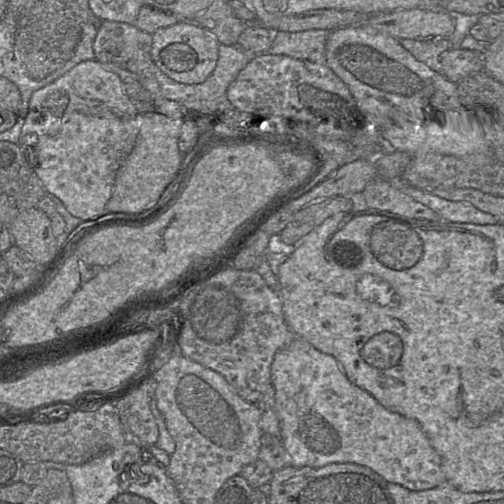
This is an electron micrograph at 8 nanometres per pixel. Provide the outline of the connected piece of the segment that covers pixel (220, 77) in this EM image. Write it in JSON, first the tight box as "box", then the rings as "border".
{"box":[149,45,253,110],"border":[[[219,45],[218,60],[212,74],[200,84],[183,84],[170,79],[155,64],[150,64],[149,70],[153,73],[160,86],[163,97],[181,103],[191,110],[228,110],[231,104],[227,98],[227,90],[231,83],[248,62],[253,58],[252,53],[247,53],[238,45]]]}

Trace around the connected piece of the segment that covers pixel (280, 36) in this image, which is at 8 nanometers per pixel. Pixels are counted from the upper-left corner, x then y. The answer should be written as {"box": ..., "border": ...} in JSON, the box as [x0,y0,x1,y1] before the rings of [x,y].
{"box":[267,29,330,65],"border":[[[321,29],[279,31],[267,53],[326,65],[325,47],[330,32]]]}

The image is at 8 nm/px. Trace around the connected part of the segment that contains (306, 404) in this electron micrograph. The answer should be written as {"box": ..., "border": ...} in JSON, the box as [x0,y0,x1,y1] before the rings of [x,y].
{"box":[271,337,446,491],"border":[[[295,337],[286,348],[275,354],[271,365],[271,382],[275,390],[276,413],[280,424],[281,440],[288,454],[288,465],[296,468],[321,468],[331,463],[354,463],[368,467],[389,483],[398,484],[412,491],[432,489],[446,482],[441,468],[440,456],[430,444],[418,422],[387,410],[368,392],[351,383],[333,356],[320,352],[305,339]]]}

